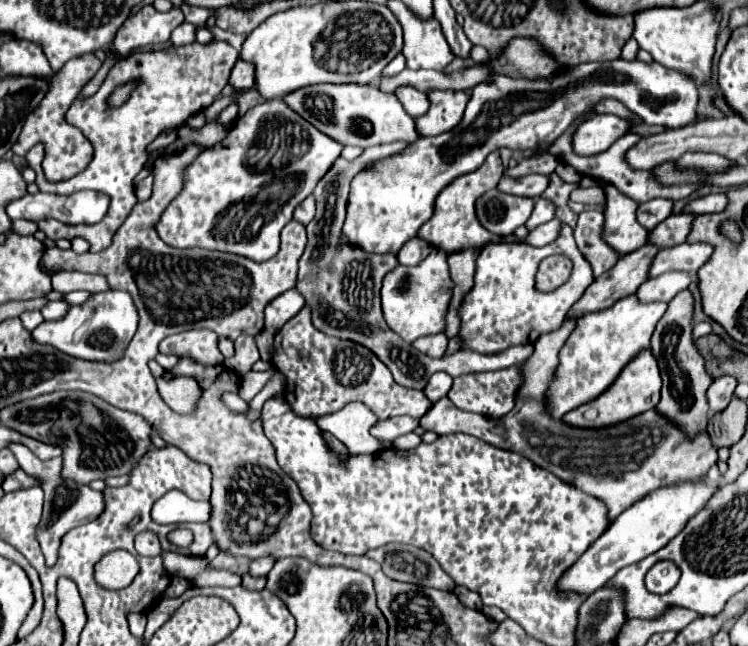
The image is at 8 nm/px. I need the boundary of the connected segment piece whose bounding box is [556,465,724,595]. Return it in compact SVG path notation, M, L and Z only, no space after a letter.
M714 465L704 477L704 481L682 483L652 491L648 497L628 507L624 513L616 517L616 521L608 525L608 529L588 547L588 551L576 561L576 565L562 573L560 581L556 583L556 589L560 593L590 595L596 589L604 587L622 567L638 563L642 557L662 549L676 533L680 533L680 529L684 529L688 517L692 517L692 513L698 513L704 507L704 501L708 501L708 497L712 497L712 493L722 483L724 479L718 473L718 466Z

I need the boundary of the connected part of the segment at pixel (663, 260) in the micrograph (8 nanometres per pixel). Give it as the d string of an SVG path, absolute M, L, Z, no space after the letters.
M682 243L672 249L660 249L650 265L648 277L658 277L668 271L684 271L692 277L700 269L700 265L708 261L710 255L712 255L712 247L704 243L692 243L692 245Z

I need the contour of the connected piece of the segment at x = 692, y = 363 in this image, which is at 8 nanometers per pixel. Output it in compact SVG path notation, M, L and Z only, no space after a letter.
M680 291L668 303L664 317L658 321L656 331L652 335L650 349L658 361L660 361L660 355L668 355L668 369L664 367L660 369L662 371L662 399L656 411L664 415L668 421L672 421L676 427L684 429L686 435L694 439L702 429L706 429L706 423L708 423L706 389L710 387L712 379L708 377L704 369L704 361L692 341L692 309L694 309L692 293Z

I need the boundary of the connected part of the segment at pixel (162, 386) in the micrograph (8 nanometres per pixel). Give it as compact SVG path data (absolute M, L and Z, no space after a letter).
M164 373L163 378L170 381L164 381L162 377L156 379L158 391L164 399L164 403L180 413L180 415L190 415L196 409L196 401L200 399L200 387L198 383L190 377L174 377L171 373Z

